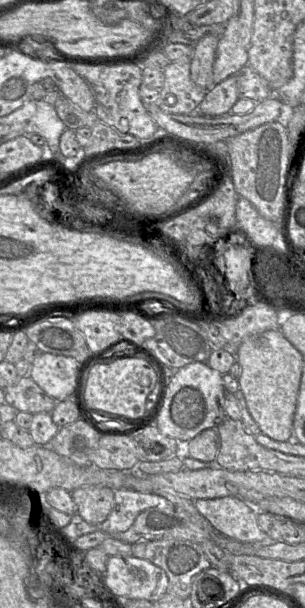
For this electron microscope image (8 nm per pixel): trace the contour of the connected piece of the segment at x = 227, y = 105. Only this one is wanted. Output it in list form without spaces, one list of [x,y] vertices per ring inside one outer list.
[[[230,76],[205,91],[197,112],[205,116],[221,116],[230,113],[232,106],[239,99],[236,76]]]

